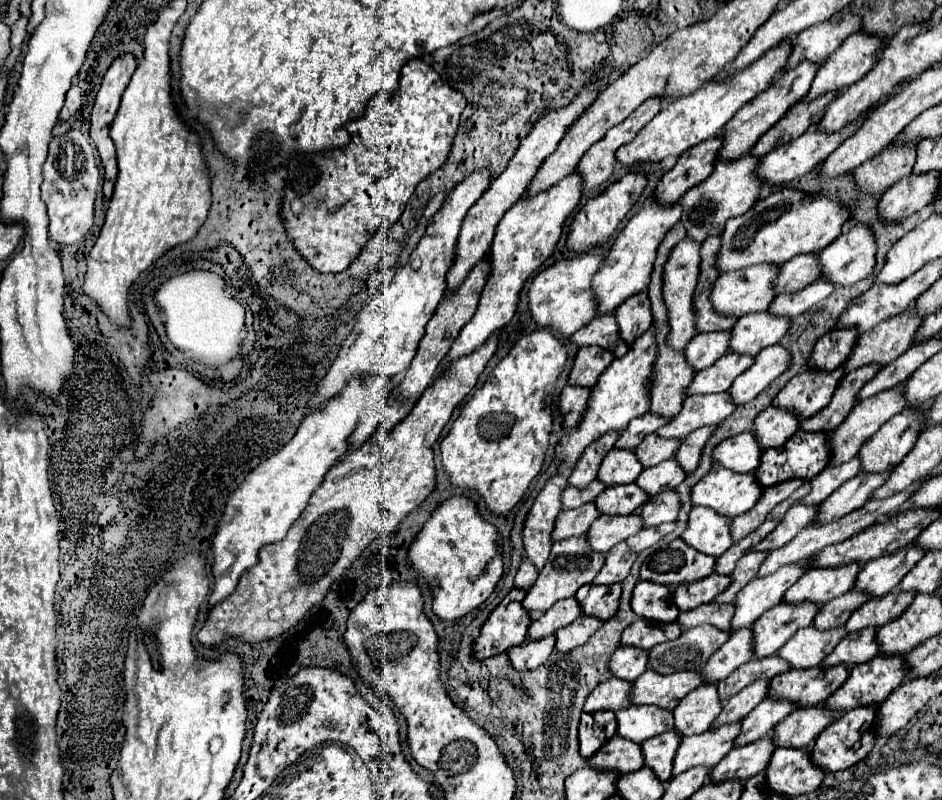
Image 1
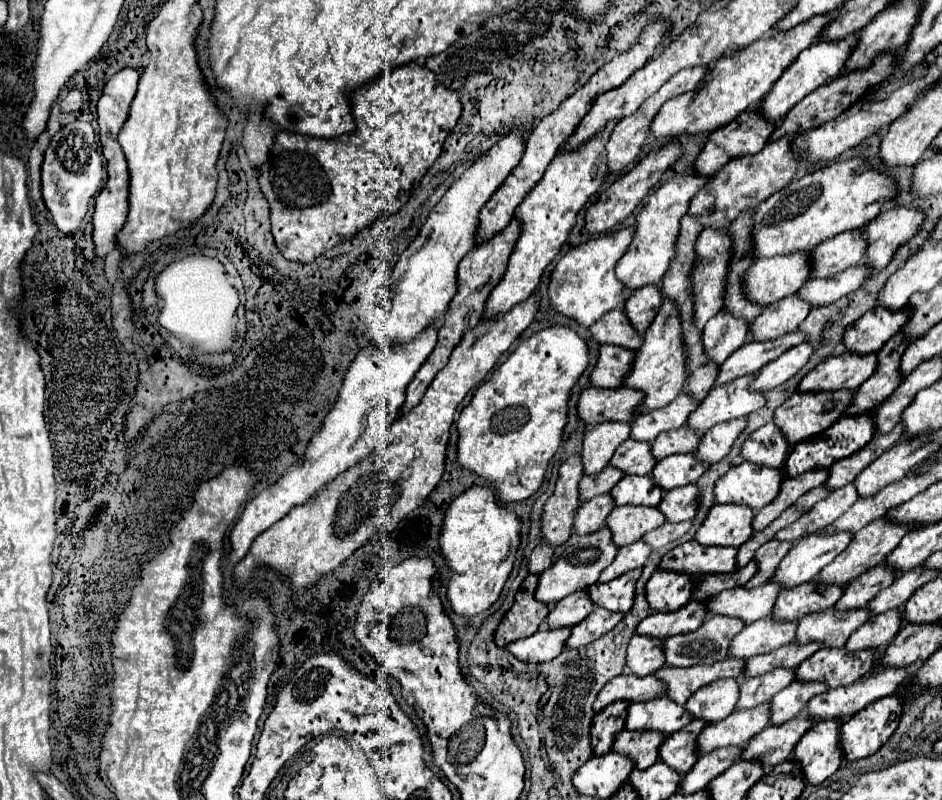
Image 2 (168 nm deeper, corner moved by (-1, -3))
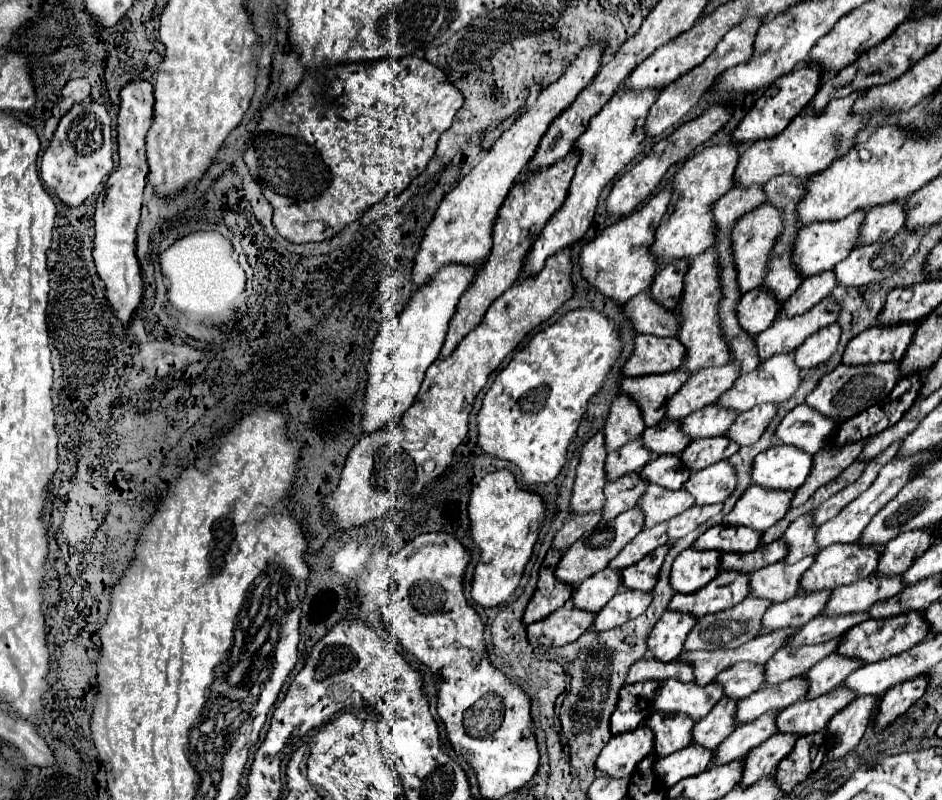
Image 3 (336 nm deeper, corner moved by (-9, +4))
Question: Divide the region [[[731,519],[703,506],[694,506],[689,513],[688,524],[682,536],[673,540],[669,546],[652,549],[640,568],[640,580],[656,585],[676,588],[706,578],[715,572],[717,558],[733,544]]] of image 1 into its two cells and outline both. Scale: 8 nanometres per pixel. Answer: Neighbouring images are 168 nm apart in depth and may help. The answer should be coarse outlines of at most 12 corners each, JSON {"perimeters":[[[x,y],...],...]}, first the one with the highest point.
{"perimeters":[[[692,507],[680,537],[719,558],[734,542],[731,519]],[[677,537],[651,550],[640,580],[676,588],[710,576],[717,558]]]}

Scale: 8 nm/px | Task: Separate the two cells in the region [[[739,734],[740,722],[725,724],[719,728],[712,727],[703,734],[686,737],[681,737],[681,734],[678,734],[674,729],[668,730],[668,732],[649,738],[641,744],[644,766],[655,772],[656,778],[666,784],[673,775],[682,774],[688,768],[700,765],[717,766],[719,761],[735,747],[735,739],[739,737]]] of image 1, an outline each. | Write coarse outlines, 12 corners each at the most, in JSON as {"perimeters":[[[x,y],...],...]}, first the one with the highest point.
{"perimeters":[[[740,722],[682,737],[672,774],[717,766],[735,747]],[[674,729],[641,744],[645,765],[664,784],[682,737]]]}

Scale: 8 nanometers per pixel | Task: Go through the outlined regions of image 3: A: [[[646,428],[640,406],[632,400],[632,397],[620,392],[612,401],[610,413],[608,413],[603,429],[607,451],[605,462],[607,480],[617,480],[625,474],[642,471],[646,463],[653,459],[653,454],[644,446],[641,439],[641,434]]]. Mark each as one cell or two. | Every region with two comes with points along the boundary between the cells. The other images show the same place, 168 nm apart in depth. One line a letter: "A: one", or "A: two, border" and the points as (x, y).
A: two, border (640, 438), (632, 438), (620, 447), (607, 453)

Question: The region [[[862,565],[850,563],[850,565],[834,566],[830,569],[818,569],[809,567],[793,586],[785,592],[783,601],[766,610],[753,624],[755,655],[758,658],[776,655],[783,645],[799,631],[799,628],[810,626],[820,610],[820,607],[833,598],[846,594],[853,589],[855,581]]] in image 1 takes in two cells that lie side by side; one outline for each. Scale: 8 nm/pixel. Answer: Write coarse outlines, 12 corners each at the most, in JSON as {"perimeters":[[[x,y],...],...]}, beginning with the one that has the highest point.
{"perimeters":[[[862,565],[809,567],[785,592],[821,607],[853,589]],[[781,601],[752,627],[756,657],[776,655],[820,607]]]}

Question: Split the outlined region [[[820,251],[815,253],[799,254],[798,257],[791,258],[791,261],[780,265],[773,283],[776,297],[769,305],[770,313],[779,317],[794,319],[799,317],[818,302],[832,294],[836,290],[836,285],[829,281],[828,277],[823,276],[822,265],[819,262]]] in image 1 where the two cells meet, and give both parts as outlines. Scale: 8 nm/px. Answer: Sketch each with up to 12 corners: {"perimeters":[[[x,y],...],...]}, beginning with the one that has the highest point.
{"perimeters":[[[820,251],[780,265],[776,294],[795,293],[822,278]],[[822,276],[795,293],[776,294],[768,309],[794,319],[836,287]]]}

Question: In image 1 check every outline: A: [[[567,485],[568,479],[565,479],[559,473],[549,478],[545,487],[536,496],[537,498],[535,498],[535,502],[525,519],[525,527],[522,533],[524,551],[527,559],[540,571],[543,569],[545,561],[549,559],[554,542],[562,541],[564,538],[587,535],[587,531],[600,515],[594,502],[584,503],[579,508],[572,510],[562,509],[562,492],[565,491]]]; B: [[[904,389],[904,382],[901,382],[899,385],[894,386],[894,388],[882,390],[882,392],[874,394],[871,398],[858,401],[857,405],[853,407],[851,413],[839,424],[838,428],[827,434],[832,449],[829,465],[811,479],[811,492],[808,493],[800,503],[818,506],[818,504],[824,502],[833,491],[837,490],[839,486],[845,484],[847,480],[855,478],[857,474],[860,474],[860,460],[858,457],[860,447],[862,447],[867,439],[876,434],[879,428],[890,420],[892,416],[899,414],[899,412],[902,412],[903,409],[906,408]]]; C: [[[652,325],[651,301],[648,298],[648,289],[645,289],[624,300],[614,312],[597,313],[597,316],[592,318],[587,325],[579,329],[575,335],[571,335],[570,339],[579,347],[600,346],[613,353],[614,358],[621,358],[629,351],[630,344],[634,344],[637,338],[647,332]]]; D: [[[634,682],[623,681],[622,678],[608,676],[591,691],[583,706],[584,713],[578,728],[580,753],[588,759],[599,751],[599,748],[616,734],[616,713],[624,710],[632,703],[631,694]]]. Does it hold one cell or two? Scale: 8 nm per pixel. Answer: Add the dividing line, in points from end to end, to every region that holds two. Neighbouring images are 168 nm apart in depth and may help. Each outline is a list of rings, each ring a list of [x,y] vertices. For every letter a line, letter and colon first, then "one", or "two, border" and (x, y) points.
A: two, border (562, 509), (554, 519), (551, 533), (551, 538), (554, 541)
B: two, border (857, 457), (852, 457), (843, 463), (829, 465)
C: two, border (614, 312), (619, 335), (629, 344)
D: two, border (584, 712), (608, 709), (615, 713)

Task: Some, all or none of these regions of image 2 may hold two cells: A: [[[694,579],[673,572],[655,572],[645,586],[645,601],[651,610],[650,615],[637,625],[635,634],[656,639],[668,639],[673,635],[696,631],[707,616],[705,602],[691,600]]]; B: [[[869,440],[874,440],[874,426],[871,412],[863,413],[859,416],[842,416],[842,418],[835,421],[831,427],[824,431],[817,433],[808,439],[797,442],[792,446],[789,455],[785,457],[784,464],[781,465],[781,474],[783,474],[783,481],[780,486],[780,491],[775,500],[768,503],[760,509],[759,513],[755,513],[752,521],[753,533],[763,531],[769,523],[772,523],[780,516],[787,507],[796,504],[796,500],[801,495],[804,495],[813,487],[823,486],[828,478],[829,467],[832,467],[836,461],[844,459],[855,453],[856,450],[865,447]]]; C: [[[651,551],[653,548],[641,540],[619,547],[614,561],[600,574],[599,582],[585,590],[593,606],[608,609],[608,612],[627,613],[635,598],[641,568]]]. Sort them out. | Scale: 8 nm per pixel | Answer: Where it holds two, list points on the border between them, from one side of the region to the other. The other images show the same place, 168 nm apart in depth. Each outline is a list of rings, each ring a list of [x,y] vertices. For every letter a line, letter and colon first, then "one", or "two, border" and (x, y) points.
A: two, border (691, 600), (674, 611), (651, 612)
B: two, border (827, 470), (825, 468), (807, 470), (799, 475), (783, 478)
C: two, border (640, 569), (633, 568), (612, 580), (599, 582)

